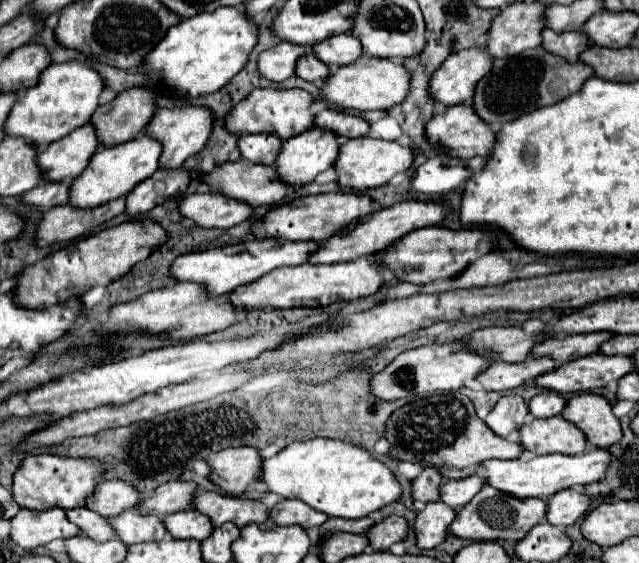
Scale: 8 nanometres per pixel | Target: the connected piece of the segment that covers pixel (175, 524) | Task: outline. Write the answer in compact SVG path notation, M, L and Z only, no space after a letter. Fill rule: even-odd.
M183 510L183 512L169 514L163 518L163 524L175 540L199 540L201 542L213 532L211 520L197 510Z

